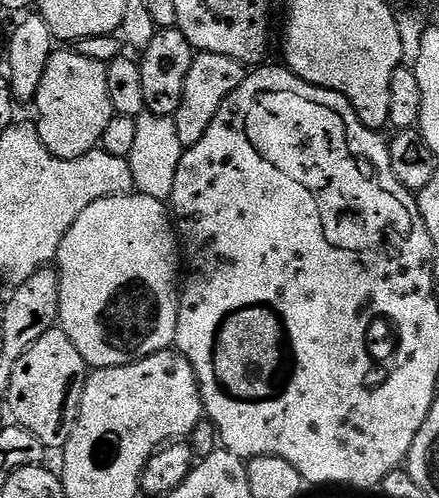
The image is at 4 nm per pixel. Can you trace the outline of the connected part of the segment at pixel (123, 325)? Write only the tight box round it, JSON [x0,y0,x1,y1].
[58,193,180,368]

